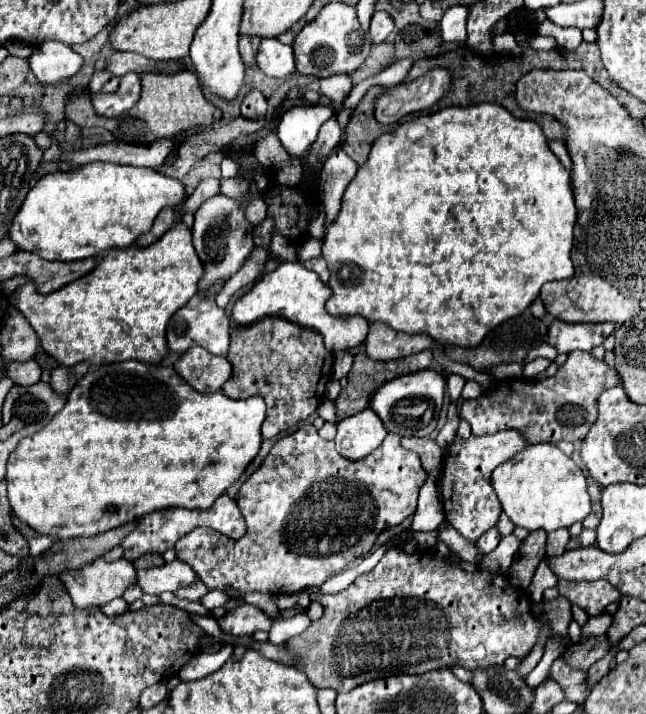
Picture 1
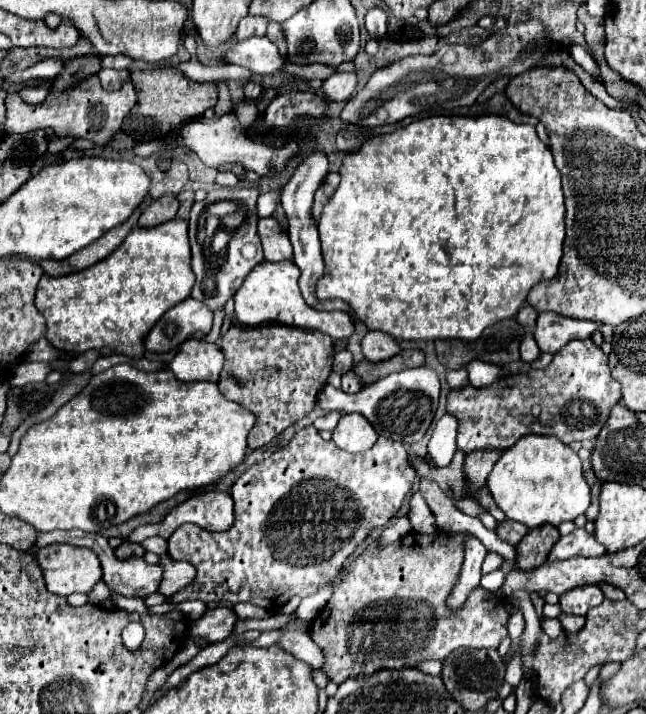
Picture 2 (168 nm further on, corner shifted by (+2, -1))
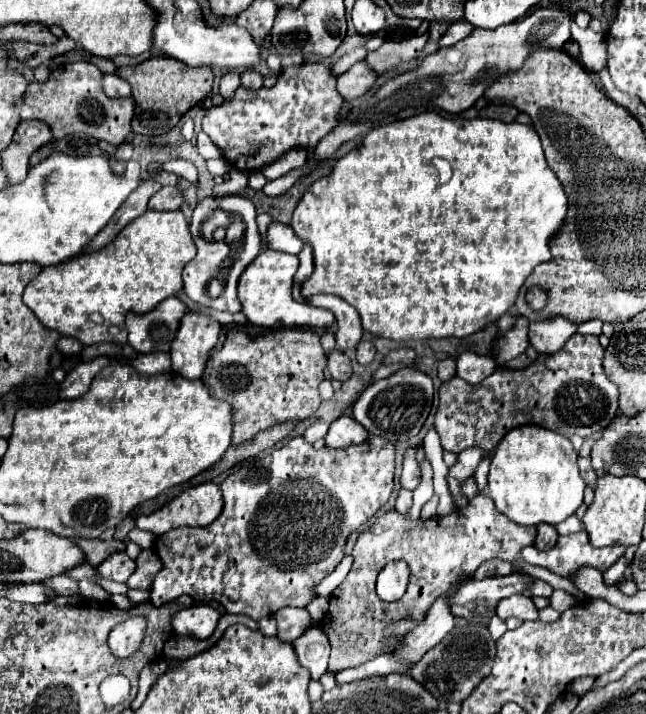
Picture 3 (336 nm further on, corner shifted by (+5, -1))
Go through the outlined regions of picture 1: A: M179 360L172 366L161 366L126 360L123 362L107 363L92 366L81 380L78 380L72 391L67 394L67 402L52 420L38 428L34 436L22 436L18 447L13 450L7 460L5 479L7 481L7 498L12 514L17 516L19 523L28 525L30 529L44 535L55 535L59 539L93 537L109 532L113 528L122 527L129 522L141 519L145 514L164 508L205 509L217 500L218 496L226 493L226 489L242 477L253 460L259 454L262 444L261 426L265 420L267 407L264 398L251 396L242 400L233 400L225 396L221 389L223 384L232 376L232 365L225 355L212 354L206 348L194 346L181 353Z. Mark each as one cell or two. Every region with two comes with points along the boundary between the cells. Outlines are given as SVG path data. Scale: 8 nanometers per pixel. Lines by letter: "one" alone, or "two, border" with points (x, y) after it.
A: two, border (173, 366), (190, 385), (199, 391), (220, 390)

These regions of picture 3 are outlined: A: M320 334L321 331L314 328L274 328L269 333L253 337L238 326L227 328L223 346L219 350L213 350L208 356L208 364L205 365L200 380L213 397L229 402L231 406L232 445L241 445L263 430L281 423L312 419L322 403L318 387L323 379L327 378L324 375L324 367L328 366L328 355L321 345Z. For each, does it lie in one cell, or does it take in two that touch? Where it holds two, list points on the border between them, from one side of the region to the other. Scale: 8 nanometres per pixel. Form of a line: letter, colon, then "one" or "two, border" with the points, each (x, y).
A: one

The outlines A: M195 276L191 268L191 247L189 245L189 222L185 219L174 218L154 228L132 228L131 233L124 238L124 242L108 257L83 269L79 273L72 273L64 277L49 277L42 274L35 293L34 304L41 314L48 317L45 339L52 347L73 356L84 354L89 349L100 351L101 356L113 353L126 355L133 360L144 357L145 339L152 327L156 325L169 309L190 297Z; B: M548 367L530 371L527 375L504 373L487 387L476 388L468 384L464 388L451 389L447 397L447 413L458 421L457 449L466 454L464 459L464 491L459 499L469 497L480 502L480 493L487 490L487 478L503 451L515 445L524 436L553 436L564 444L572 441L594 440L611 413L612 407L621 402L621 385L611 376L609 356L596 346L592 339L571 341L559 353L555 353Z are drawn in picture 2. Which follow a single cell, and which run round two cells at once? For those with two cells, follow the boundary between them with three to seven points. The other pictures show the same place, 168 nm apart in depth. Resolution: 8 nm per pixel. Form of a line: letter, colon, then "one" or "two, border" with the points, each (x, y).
A: one
B: two, border (503, 450), (489, 446), (476, 448), (466, 454)

